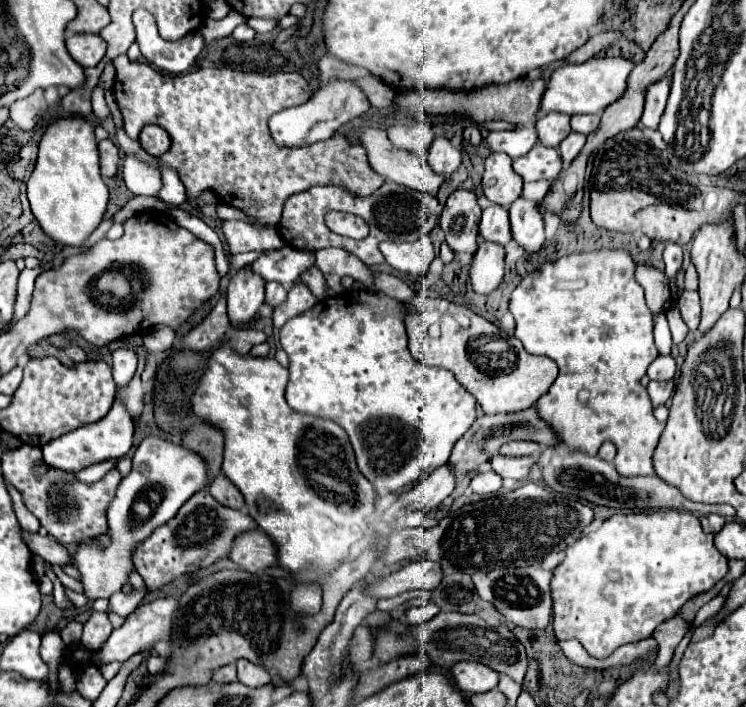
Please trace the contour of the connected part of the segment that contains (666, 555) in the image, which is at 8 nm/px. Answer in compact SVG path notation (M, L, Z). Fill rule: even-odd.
M643 510L615 514L595 532L565 550L565 558L551 578L551 626L557 640L579 640L593 658L607 658L619 646L649 638L653 630L673 618L697 594L711 590L729 570L729 560L715 548L713 534L703 532L699 520L683 510Z

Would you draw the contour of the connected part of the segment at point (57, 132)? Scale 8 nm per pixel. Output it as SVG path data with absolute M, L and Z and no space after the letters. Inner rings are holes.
M83 118L53 122L39 142L39 156L27 180L27 198L41 230L61 246L81 248L101 224L109 202L109 190L99 174L97 140L93 126Z

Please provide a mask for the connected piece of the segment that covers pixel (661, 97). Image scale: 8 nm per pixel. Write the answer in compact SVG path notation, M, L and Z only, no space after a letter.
M661 78L659 82L653 82L651 86L647 86L643 118L639 120L645 128L657 130L659 118L663 116L663 110L665 110L667 98L669 98L669 90L671 90L671 80L669 78Z

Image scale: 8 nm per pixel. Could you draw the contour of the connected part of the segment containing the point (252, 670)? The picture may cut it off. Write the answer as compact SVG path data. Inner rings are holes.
M237 660L237 674L239 674L239 682L251 688L271 682L271 676L267 670L263 670L263 666L253 666L253 662L247 660Z

